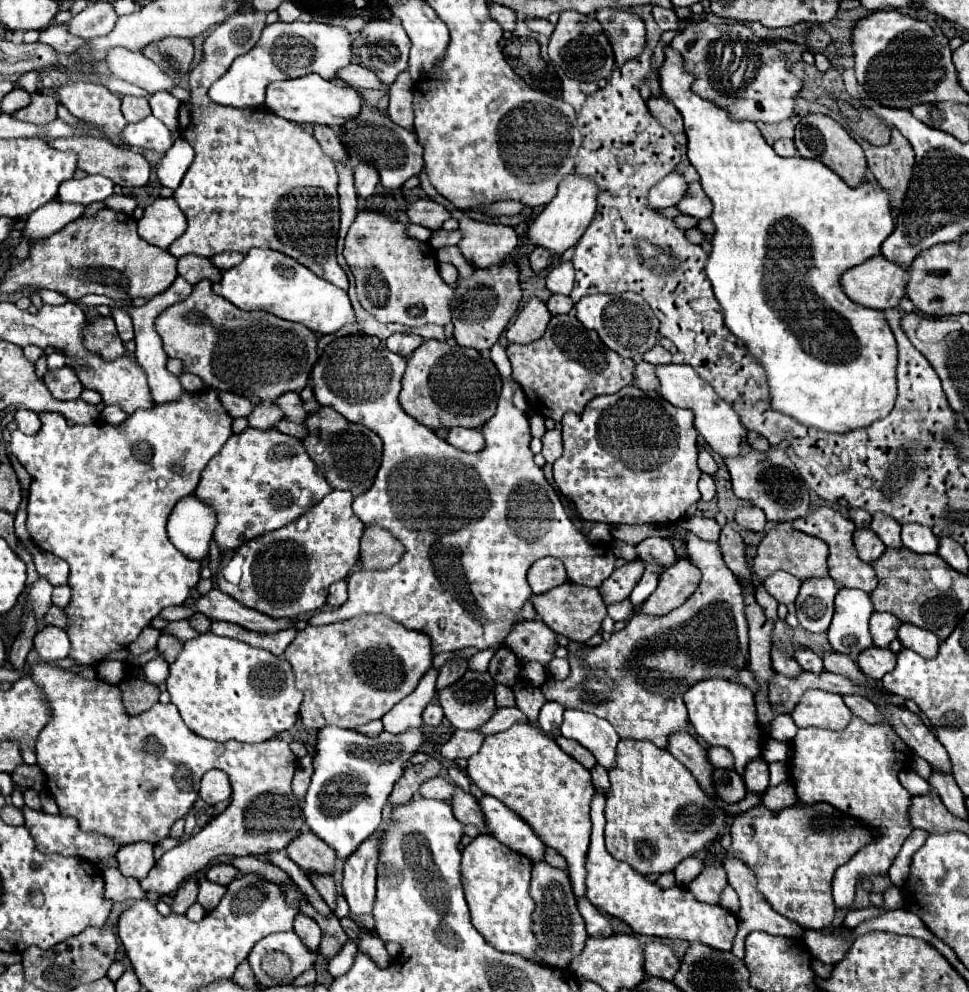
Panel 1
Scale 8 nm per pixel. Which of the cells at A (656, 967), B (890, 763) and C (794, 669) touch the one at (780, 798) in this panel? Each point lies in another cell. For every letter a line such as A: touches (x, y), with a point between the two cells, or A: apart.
A: apart
B: touches (794, 789)
C: apart

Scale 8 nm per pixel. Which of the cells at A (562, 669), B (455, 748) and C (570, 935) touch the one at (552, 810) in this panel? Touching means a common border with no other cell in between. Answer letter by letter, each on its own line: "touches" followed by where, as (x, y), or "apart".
A: apart
B: touches (478, 748)
C: touches (571, 886)

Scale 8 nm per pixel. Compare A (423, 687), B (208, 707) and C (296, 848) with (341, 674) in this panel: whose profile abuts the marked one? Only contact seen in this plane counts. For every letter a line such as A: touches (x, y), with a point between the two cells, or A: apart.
A: touches (408, 694)
B: touches (294, 683)
C: apart

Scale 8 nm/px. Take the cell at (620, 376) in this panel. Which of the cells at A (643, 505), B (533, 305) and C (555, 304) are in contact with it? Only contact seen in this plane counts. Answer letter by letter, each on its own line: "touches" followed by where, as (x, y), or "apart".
A: touches (592, 399)
B: touches (535, 339)
C: touches (562, 314)

